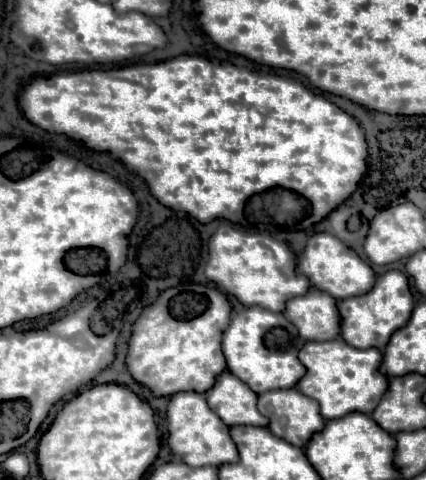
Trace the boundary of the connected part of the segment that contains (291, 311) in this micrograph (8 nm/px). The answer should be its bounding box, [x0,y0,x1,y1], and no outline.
[283,289,339,341]

